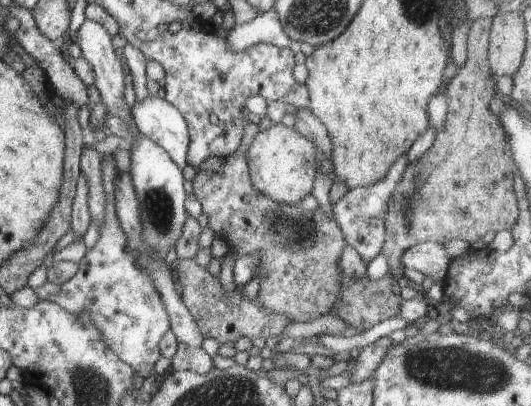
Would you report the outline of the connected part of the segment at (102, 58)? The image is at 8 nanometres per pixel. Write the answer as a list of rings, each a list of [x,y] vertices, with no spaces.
[[[86,19],[74,34],[74,40],[79,44],[82,50],[82,57],[91,65],[95,75],[95,88],[99,91],[101,101],[109,115],[123,119],[127,123],[132,122],[132,114],[129,107],[123,99],[123,90],[125,90],[125,72],[122,71],[124,59],[119,50],[116,50],[111,44],[111,35],[109,31],[98,22]]]

